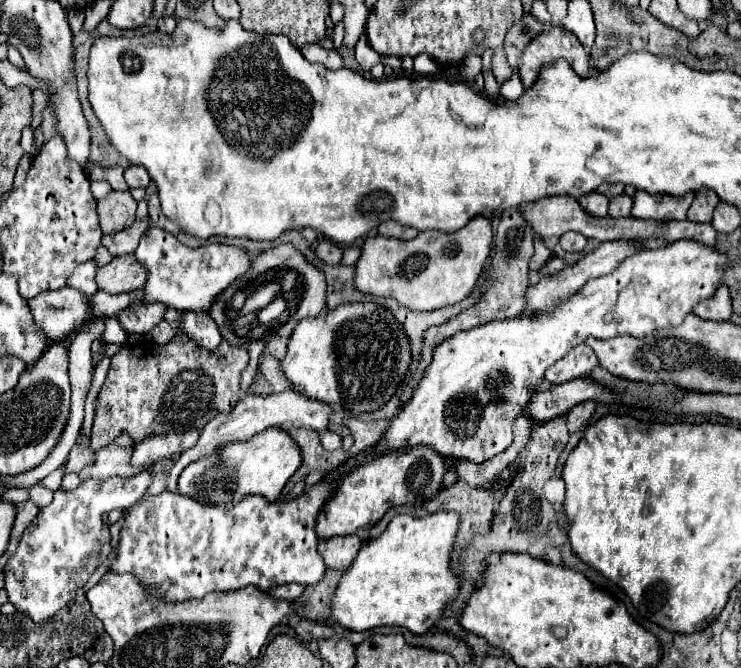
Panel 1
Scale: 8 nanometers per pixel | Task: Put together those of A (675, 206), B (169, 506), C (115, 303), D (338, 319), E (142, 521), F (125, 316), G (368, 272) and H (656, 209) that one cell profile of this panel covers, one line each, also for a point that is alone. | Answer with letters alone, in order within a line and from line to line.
A H
B E
C
D
F
G

